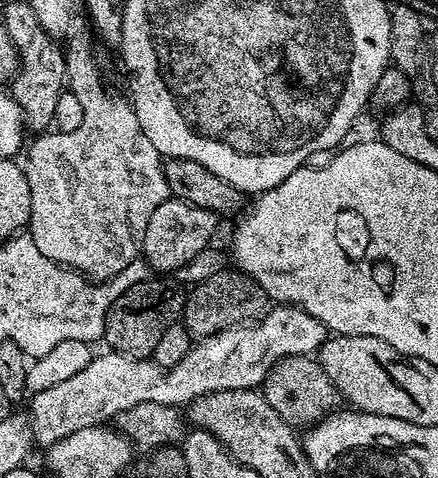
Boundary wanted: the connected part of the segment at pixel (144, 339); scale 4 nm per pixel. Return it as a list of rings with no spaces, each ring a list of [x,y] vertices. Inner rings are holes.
[[[148,278],[137,282],[124,292],[120,292],[119,297],[109,306],[109,314],[105,318],[105,330],[103,340],[106,347],[112,352],[119,352],[122,356],[137,356],[147,358],[152,355],[161,342],[161,334],[169,330],[169,326],[180,319],[183,311],[183,301],[185,299],[184,285],[174,278]]]

